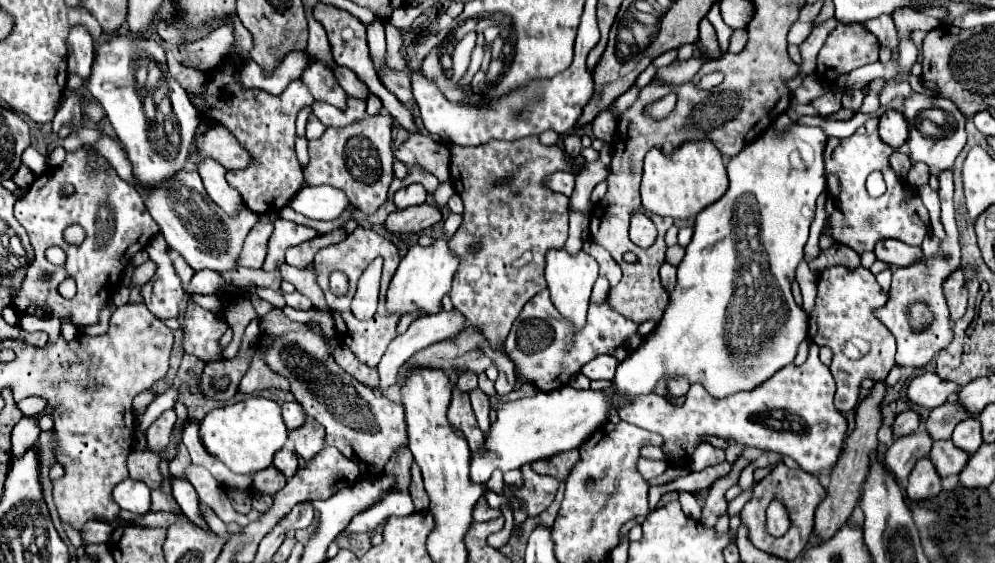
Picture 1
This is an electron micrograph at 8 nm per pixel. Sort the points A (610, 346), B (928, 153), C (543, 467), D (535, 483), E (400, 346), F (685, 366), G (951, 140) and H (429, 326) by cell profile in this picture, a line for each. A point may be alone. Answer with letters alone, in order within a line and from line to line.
A
B G
C
D
E H
F

